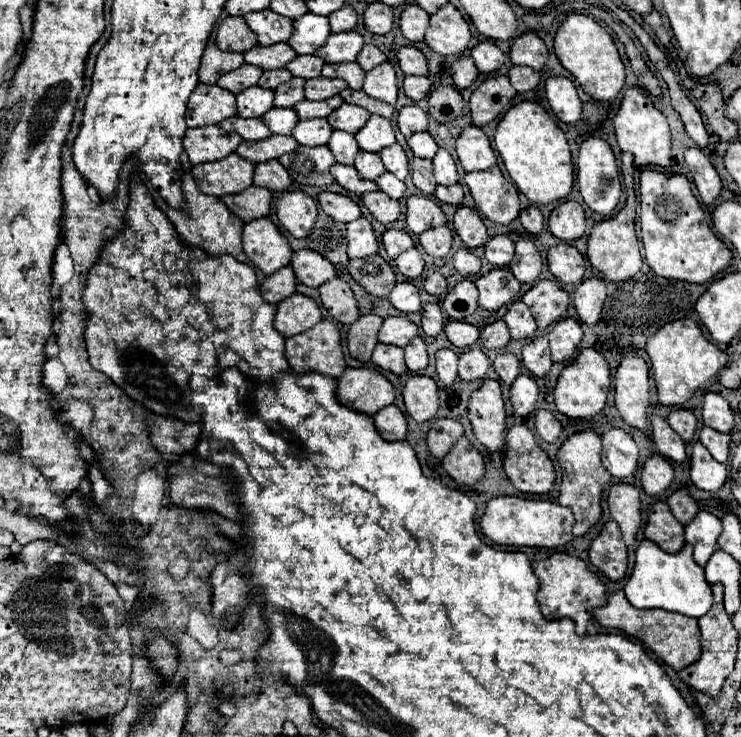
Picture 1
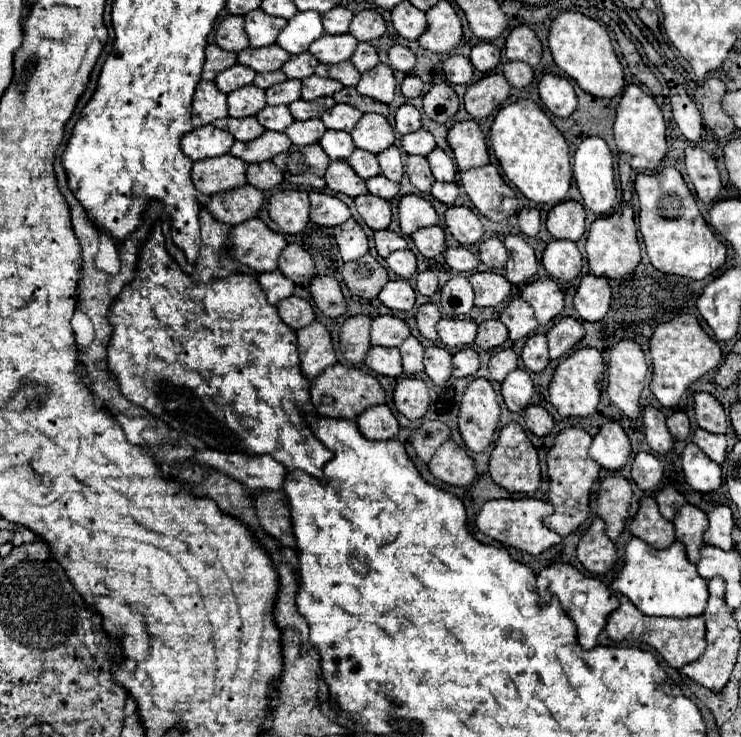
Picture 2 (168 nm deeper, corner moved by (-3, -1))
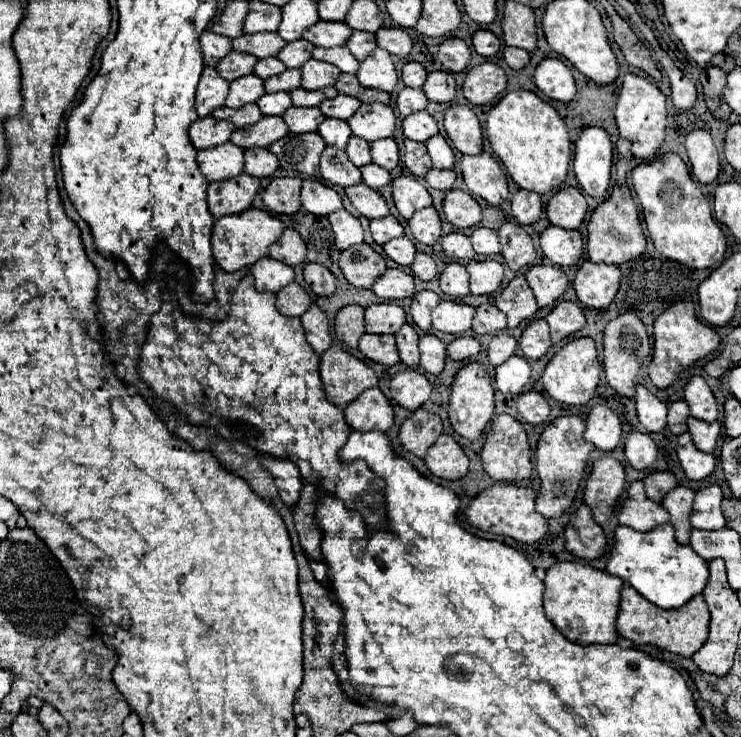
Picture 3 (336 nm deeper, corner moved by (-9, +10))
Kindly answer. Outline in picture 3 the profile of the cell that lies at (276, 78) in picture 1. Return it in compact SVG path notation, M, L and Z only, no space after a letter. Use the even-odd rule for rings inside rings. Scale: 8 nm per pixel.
M268 57L268 59L260 59L254 67L254 75L258 75L260 79L266 79L266 77L274 77L278 73L282 73L286 67L280 59L276 57Z

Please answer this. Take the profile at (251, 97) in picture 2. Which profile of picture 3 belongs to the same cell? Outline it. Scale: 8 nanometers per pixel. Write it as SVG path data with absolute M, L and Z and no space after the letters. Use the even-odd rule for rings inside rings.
M246 75L230 83L230 93L226 97L228 107L242 107L246 103L254 103L264 95L264 81L256 75Z

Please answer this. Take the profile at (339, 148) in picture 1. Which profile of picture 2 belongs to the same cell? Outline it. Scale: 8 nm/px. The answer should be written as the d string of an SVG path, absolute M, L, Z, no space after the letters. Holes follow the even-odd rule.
M328 130L322 136L320 146L332 160L348 160L356 150L352 136L348 132L338 132L338 130Z

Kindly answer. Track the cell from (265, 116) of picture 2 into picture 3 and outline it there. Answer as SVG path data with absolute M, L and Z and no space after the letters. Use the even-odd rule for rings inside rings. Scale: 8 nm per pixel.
M266 93L262 95L256 105L260 107L262 115L282 115L288 107L292 107L292 101L290 101L290 93Z

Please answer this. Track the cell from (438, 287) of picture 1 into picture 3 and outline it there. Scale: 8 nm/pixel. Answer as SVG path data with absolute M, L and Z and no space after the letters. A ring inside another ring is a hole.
M416 253L416 257L414 257L414 261L412 261L412 273L414 273L414 277L418 277L418 279L422 279L422 281L430 281L430 279L434 279L436 277L436 263L432 261L432 257L430 255L426 255L426 253Z

